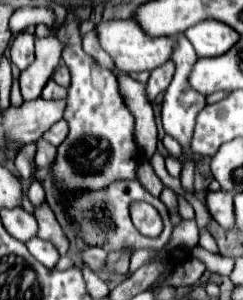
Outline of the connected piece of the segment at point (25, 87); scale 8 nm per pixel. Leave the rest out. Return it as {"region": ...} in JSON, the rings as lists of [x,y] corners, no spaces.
{"region":[[[52,34],[36,38],[36,60],[20,74],[20,90],[24,100],[34,100],[40,96],[44,84],[62,60],[62,50],[64,44]]]}

